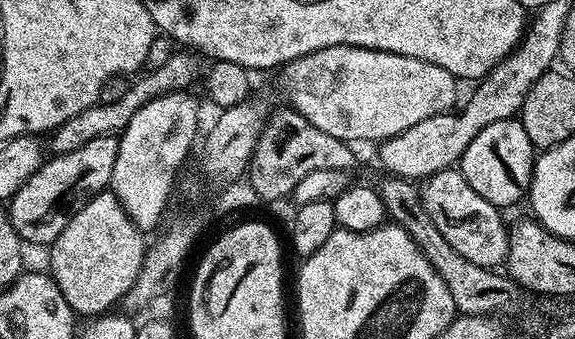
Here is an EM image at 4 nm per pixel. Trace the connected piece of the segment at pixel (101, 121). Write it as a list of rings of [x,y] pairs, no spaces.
[[[190,49],[175,50],[162,66],[149,70],[148,75],[140,78],[136,83],[135,81],[131,82],[126,93],[118,101],[108,103],[97,101],[93,107],[82,109],[82,113],[70,117],[70,121],[58,125],[56,130],[51,132],[49,139],[52,140],[46,143],[47,150],[52,155],[65,155],[66,153],[74,153],[74,149],[82,149],[82,145],[95,144],[96,139],[121,134],[129,124],[131,117],[134,117],[134,113],[142,105],[148,104],[152,99],[157,99],[167,92],[187,90],[187,86],[192,84],[195,79],[197,82],[202,71],[200,62],[202,61],[197,52]]]

